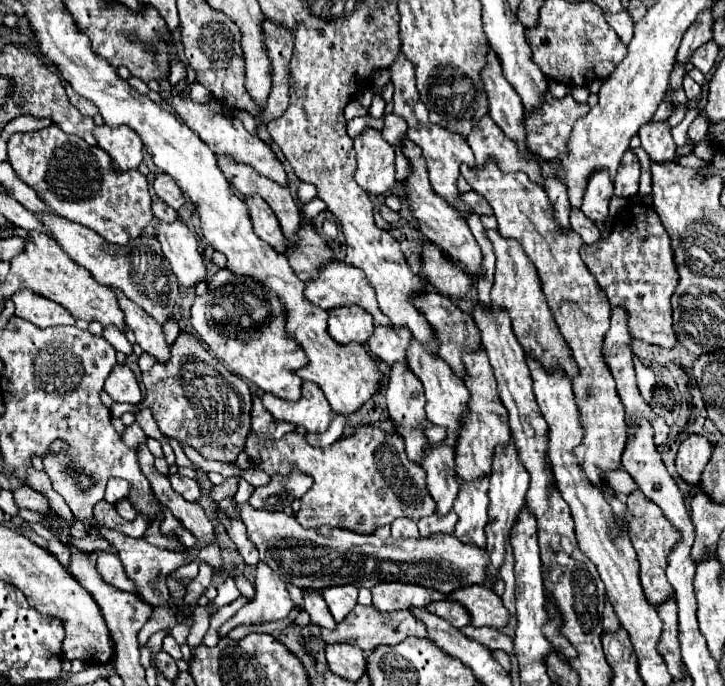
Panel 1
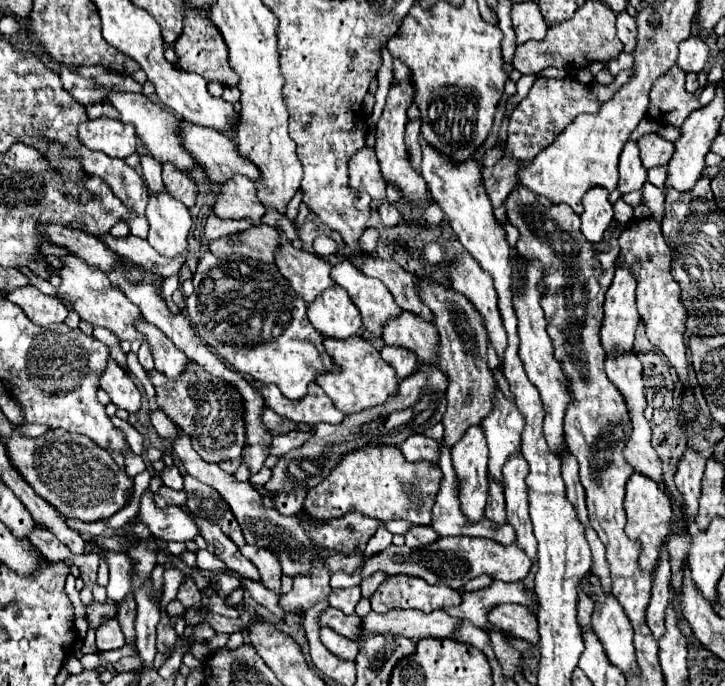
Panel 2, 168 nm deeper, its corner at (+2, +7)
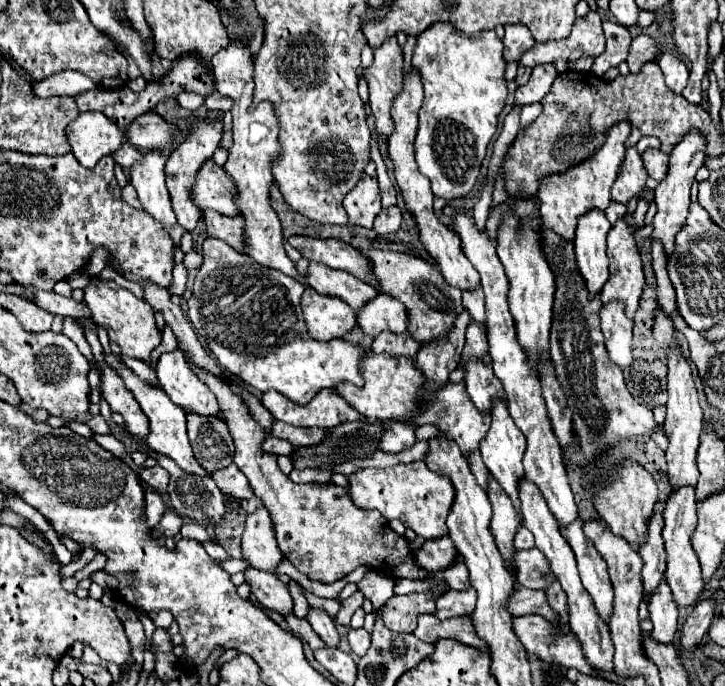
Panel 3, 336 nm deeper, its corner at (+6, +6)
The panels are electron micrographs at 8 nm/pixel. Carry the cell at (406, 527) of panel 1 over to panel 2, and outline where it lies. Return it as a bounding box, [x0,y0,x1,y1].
[405,526,439,550]

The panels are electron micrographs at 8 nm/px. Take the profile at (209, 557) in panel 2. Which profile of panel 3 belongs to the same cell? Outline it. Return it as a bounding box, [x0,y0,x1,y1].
[218,558,252,575]

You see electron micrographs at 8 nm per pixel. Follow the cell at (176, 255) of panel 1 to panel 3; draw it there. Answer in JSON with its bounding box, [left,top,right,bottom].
[131,153,177,227]

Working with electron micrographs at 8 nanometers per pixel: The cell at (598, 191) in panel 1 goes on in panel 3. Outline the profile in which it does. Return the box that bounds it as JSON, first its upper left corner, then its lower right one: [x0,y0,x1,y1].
[575,209,611,297]

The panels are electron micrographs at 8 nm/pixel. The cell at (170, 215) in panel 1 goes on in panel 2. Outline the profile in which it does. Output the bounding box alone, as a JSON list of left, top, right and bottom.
[139,154,163,192]

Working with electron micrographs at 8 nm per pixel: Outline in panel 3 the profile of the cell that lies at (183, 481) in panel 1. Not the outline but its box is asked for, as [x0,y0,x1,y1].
[139,465,169,493]

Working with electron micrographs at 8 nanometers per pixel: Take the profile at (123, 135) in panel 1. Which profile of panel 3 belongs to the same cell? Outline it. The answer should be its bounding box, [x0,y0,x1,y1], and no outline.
[65,111,127,169]

